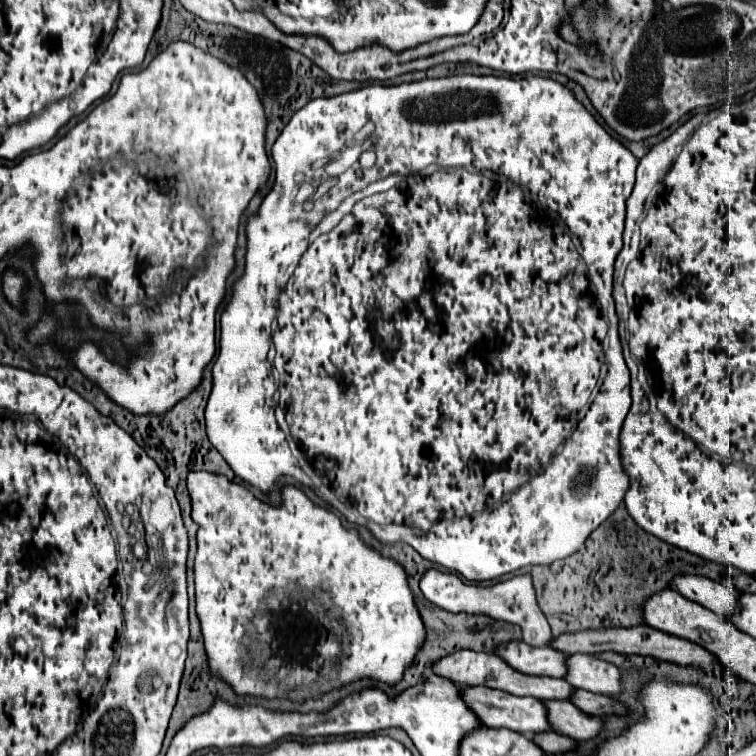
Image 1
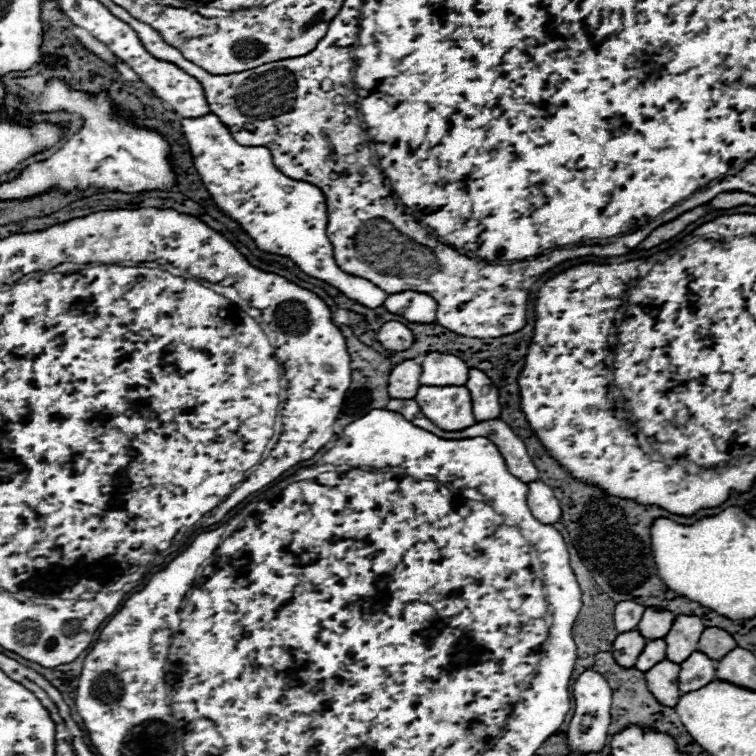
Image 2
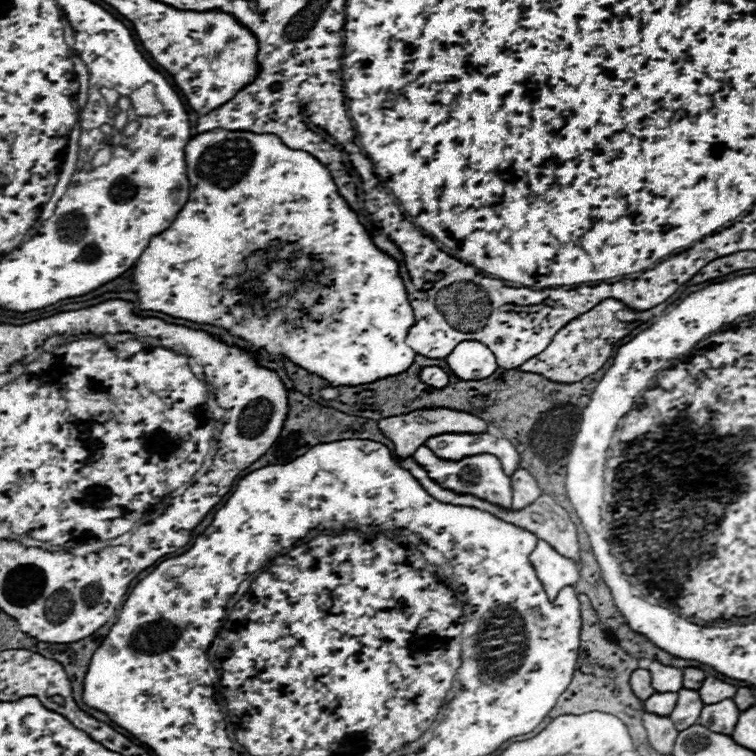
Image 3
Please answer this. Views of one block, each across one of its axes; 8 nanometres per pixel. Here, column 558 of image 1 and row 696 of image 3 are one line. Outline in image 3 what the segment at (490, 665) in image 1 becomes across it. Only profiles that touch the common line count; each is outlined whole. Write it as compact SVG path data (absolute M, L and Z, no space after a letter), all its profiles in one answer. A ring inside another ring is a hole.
M684 688L682 692L678 692L678 702L676 702L674 714L670 718L674 720L676 728L682 732L682 730L696 724L696 720L700 718L702 706L704 706L704 702L700 700L700 694L694 692L694 690Z

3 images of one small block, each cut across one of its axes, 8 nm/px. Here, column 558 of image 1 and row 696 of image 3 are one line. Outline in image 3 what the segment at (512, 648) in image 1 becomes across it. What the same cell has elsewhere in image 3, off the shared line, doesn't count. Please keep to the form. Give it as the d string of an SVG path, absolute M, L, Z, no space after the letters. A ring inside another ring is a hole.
M656 692L654 696L650 696L646 702L644 702L644 708L648 712L654 712L656 716L670 716L674 706L676 706L676 700L678 700L678 694L670 692L670 694L660 694Z

